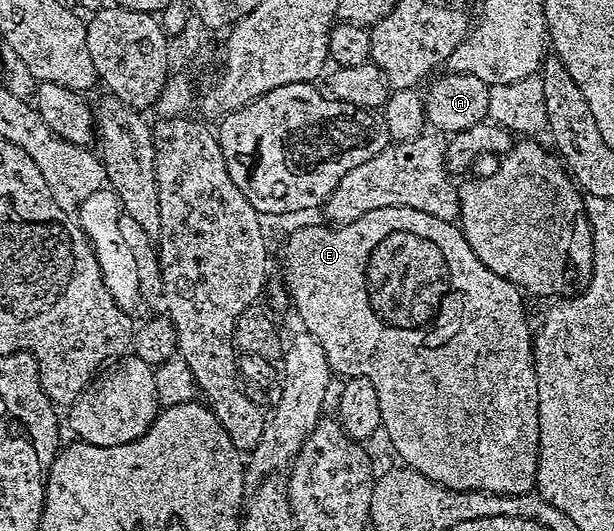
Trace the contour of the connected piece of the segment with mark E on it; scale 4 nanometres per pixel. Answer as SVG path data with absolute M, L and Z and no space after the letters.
M382 208L381 210L369 210L369 214L365 214L361 218L357 218L348 224L338 226L328 226L323 224L311 224L308 228L299 228L287 240L287 253L283 256L283 272L287 275L287 288L291 291L291 298L295 302L295 308L299 311L299 320L304 329L313 334L319 342L321 348L325 350L325 356L329 362L332 373L338 374L340 377L348 376L367 376L369 382L373 382L373 386L377 386L377 398L381 402L381 418L383 419L383 428L387 436L391 439L391 444L395 447L395 452L400 456L402 463L406 467L417 470L421 474L425 474L425 478L429 478L433 482L437 482L446 488L452 488L458 492L497 492L500 496L520 496L526 492L532 491L536 487L535 479L539 473L539 411L537 410L537 370L535 369L535 349L533 347L533 324L527 321L527 308L523 305L525 299L524 293L516 284L509 282L505 278L501 278L497 274L493 274L493 270L489 270L481 262L481 258L477 258L477 254L473 254L473 250L469 246L469 242L463 236L462 227L456 226L450 220L442 220L441 218L433 218L429 214L425 214L421 210L413 210L412 208Z

